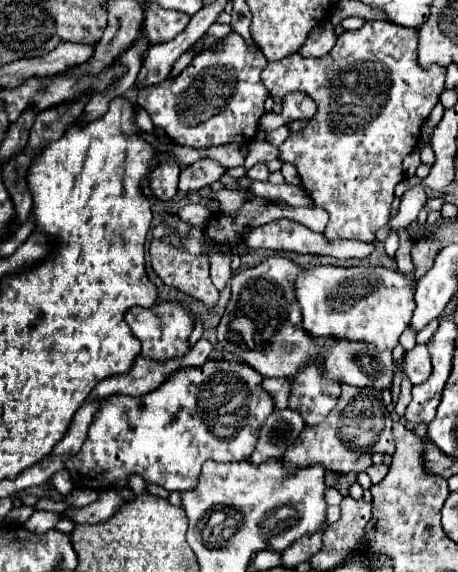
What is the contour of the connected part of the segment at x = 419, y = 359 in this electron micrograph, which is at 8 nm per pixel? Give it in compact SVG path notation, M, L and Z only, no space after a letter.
M416 345L412 351L406 351L406 375L414 385L426 381L432 373L432 363L428 349L424 345Z

